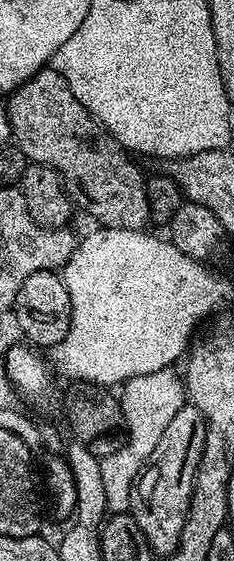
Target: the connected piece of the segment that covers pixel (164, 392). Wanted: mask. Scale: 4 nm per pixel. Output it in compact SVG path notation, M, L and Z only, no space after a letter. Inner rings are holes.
M170 368L150 375L137 375L133 379L124 381L121 386L121 404L127 442L124 445L122 442L118 448L100 460L107 507L111 513L125 513L130 510L131 492L135 480L139 478L139 472L151 460L161 435L165 435L165 427L169 427L169 419L173 419L173 415L177 415L177 411L186 404L184 380L180 376L178 378L175 372L174 368Z

